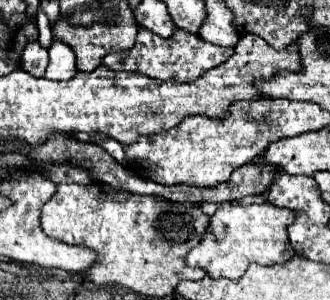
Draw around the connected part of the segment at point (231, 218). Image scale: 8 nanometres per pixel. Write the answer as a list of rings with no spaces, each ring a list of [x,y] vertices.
[[[224,203],[212,215],[210,225],[202,237],[202,243],[188,253],[188,265],[200,267],[210,277],[240,279],[250,263],[258,265],[282,265],[296,253],[288,239],[288,227],[294,223],[296,213],[280,209],[272,203]]]

